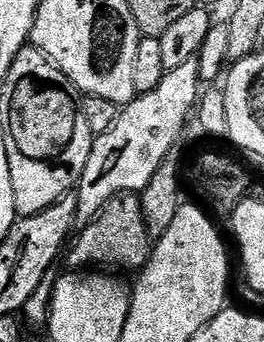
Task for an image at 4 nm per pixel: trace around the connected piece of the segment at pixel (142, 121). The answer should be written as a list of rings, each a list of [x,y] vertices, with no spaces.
[[[199,60],[191,61],[190,63],[182,63],[182,67],[174,67],[173,69],[167,70],[164,74],[164,78],[162,79],[162,83],[158,83],[158,87],[154,87],[154,91],[146,91],[145,93],[141,93],[134,98],[134,100],[128,105],[123,106],[119,110],[117,115],[117,121],[114,123],[112,127],[105,133],[99,134],[93,140],[92,150],[90,151],[90,159],[86,163],[86,171],[82,171],[82,175],[80,176],[80,183],[78,186],[77,193],[75,194],[76,199],[76,224],[77,226],[83,227],[85,225],[89,225],[89,223],[100,214],[100,210],[106,207],[106,203],[110,199],[114,199],[118,196],[119,193],[134,193],[139,194],[145,187],[150,183],[150,179],[154,179],[154,171],[158,171],[158,167],[162,167],[162,163],[170,154],[173,152],[172,149],[176,145],[176,140],[179,139],[180,136],[184,133],[184,124],[188,121],[188,116],[193,116],[194,110],[197,108],[198,102],[202,96],[202,82],[200,79],[200,63]]]

